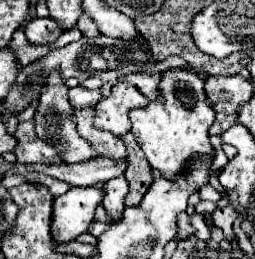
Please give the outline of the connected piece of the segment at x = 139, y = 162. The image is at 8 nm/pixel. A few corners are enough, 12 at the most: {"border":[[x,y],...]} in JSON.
{"border":[[133,133],[121,141],[127,147],[125,205],[137,205],[149,183],[153,169],[145,159]]}

